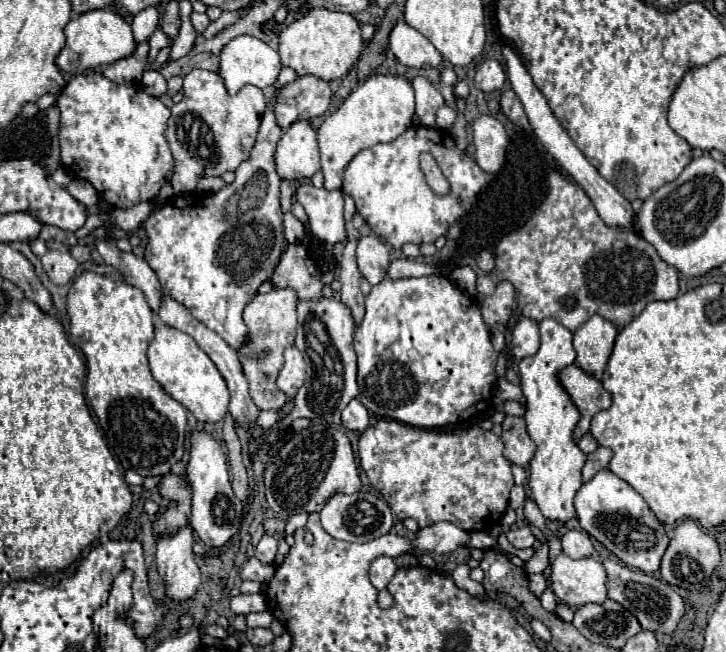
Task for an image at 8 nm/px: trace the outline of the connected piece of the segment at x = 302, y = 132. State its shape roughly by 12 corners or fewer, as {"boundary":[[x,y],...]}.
{"boundary":[[299,120],[275,150],[281,180],[303,182],[321,168],[315,130]]}

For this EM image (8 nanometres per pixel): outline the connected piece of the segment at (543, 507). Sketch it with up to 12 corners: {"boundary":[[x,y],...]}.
{"boundary":[[539,322],[541,348],[519,364],[529,488],[551,522],[575,516],[585,454],[579,410],[557,380],[573,334]]}

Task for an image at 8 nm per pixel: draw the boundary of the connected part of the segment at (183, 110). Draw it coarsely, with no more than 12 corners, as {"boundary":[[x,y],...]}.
{"boundary":[[193,70],[171,108],[177,196],[235,170],[255,144],[263,92],[229,94]]}

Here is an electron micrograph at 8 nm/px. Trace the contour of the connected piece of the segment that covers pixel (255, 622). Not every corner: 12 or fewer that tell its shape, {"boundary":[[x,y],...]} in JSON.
{"boundary":[[269,610],[249,614],[247,626],[269,628],[273,614]]}

